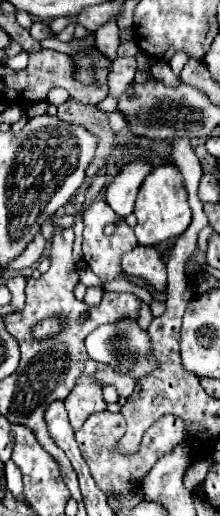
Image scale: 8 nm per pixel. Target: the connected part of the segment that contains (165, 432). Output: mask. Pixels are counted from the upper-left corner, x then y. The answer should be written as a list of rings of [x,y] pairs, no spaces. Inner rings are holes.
[[[108,410],[92,414],[84,422],[84,426],[76,432],[76,442],[80,446],[80,452],[90,466],[90,472],[92,472],[92,478],[96,480],[96,486],[102,492],[126,492],[126,490],[136,492],[142,486],[144,476],[156,464],[156,460],[160,456],[164,456],[164,452],[168,452],[168,448],[172,448],[172,444],[178,444],[184,438],[184,434],[188,432],[188,426],[186,426],[186,422],[182,422],[176,416],[162,416],[145,432],[138,452],[130,454],[130,456],[124,456],[116,451],[116,445],[125,432],[126,421],[122,414],[120,412],[112,414]]]

